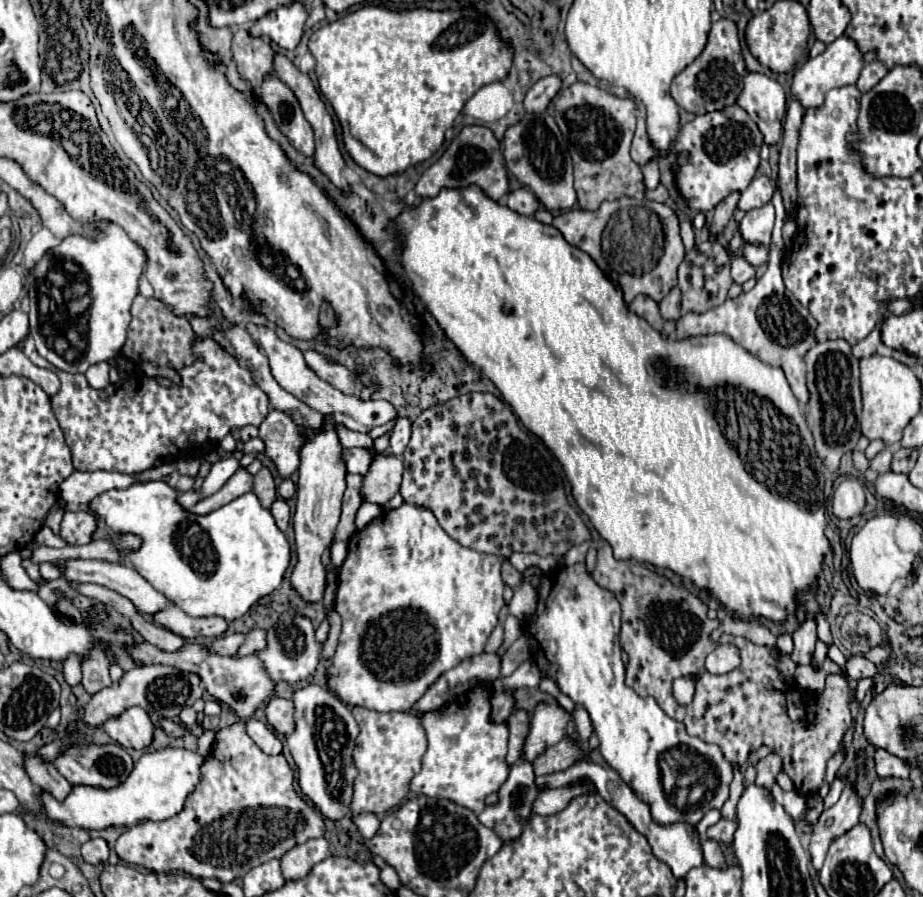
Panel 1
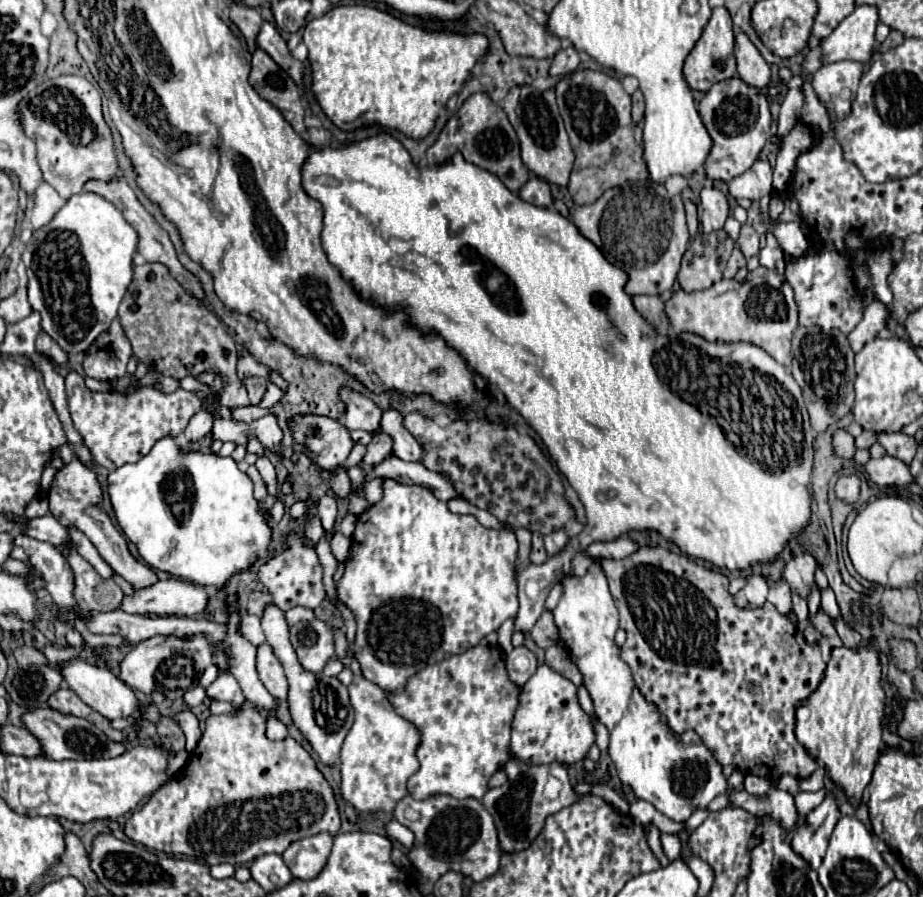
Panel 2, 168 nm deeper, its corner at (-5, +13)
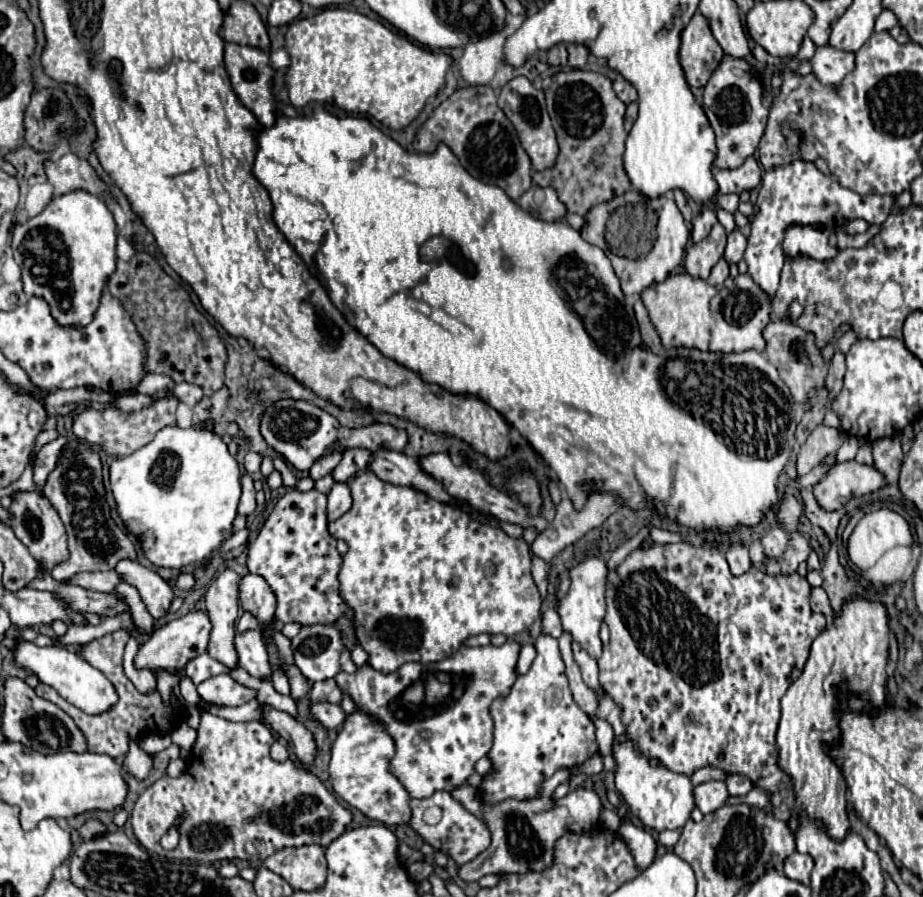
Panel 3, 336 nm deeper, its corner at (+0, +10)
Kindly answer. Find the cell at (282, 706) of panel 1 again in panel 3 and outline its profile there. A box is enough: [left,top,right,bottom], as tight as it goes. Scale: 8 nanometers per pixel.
[234,630,270,680]

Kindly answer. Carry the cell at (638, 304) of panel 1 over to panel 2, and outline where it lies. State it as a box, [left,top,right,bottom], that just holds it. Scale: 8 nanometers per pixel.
[633,295,669,335]

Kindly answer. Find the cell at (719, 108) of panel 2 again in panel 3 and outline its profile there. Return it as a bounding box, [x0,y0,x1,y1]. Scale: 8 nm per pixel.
[702,54,768,168]

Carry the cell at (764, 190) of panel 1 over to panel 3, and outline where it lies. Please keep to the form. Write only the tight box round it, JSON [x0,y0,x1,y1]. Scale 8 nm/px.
[714,156,762,194]

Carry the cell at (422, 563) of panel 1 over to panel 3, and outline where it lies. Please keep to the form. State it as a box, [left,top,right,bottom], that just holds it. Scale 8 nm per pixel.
[328,470,542,672]

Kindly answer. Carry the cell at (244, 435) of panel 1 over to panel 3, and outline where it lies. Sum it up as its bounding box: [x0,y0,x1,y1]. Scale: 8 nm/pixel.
[106,252,226,390]

